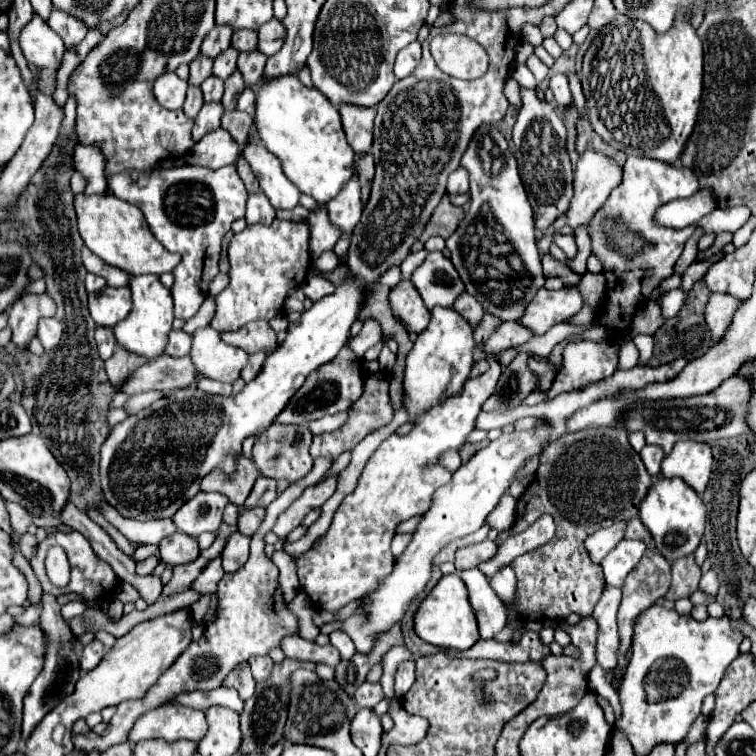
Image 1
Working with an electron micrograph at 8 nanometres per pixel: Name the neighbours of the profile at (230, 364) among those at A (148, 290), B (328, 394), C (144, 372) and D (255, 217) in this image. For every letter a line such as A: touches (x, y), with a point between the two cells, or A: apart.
A: apart
B: apart
C: touches (194, 365)
D: apart

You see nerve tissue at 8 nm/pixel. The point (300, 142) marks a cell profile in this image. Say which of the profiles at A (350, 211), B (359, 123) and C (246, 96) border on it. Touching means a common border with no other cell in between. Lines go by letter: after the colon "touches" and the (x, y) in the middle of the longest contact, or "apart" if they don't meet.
A: touches (341, 189)
B: touches (344, 132)
C: touches (254, 104)

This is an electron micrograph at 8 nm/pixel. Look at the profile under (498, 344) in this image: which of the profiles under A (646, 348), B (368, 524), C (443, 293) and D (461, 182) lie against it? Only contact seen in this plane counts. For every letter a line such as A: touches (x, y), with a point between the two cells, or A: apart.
A: apart
B: touches (490, 351)
C: apart
D: apart

